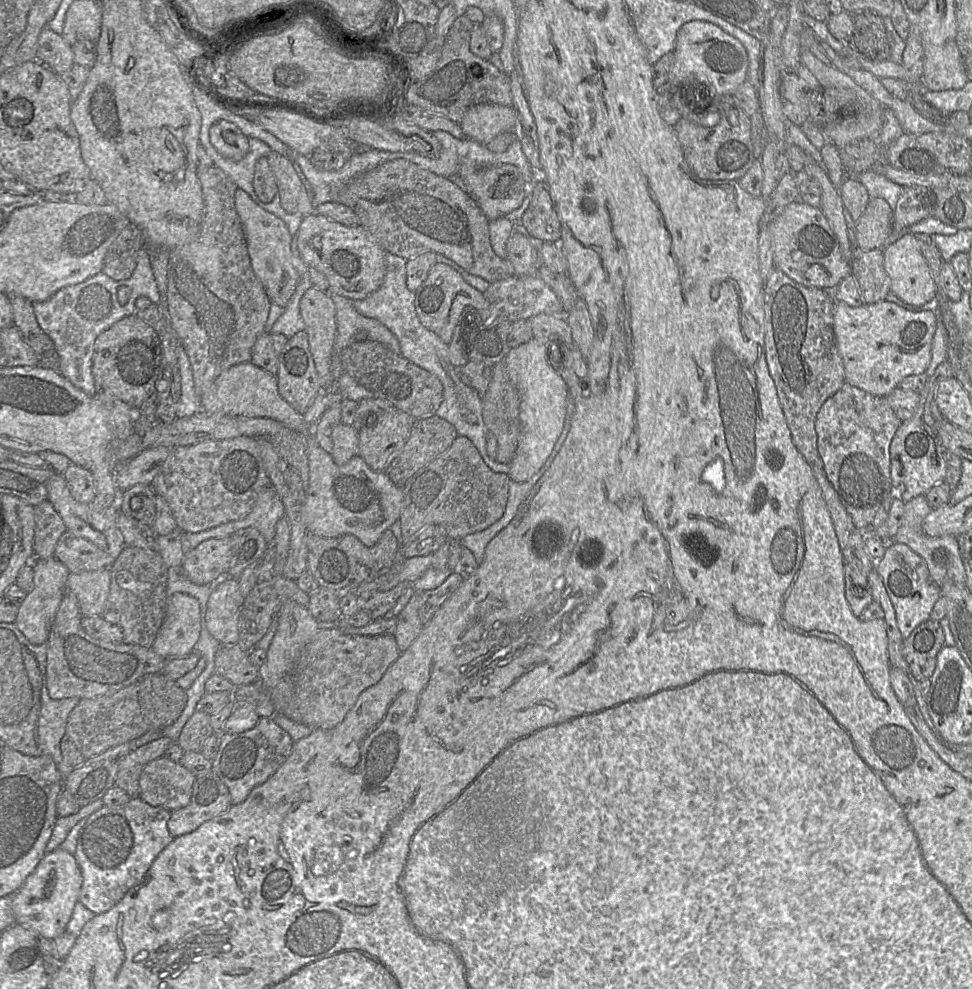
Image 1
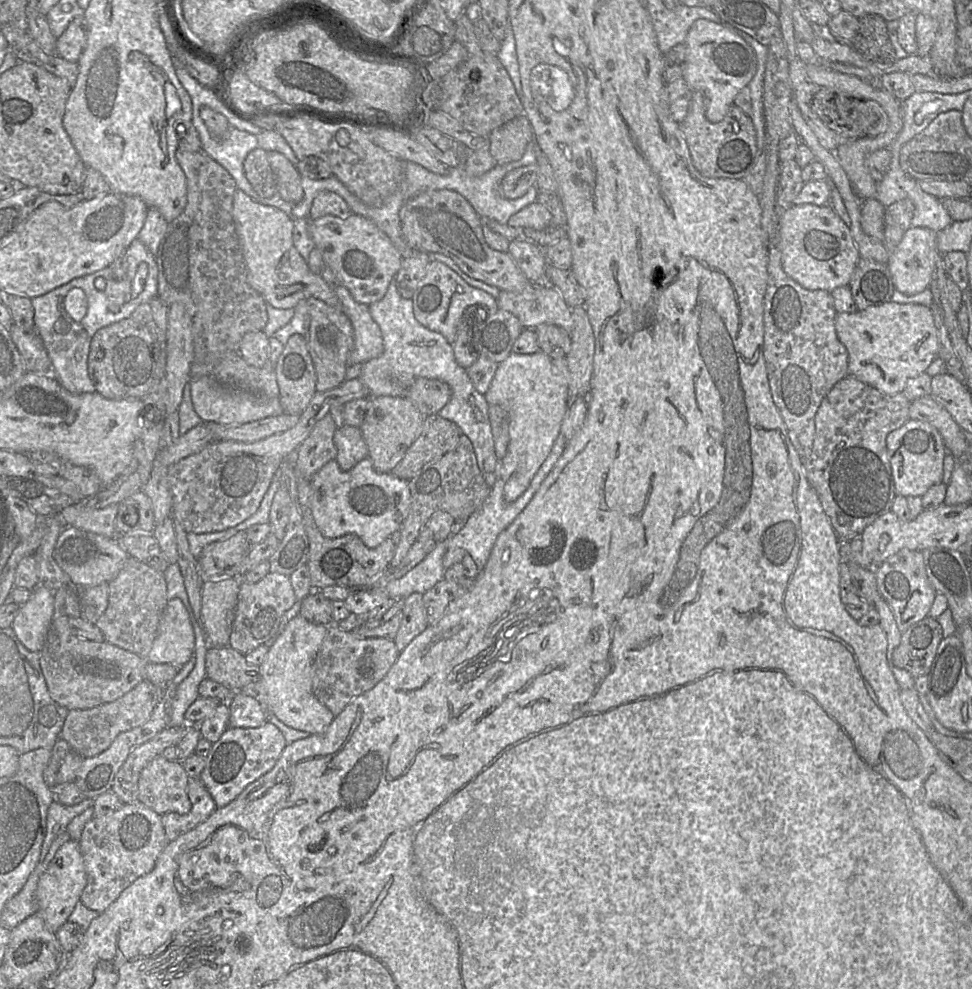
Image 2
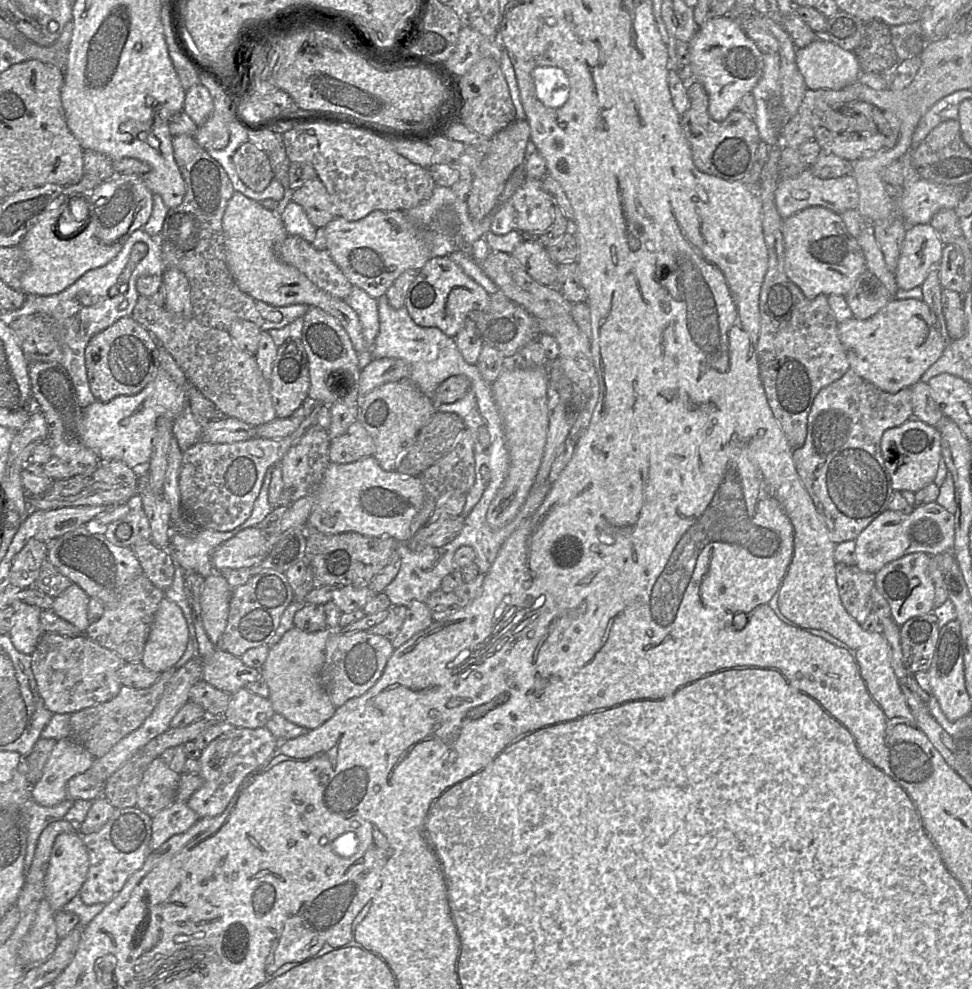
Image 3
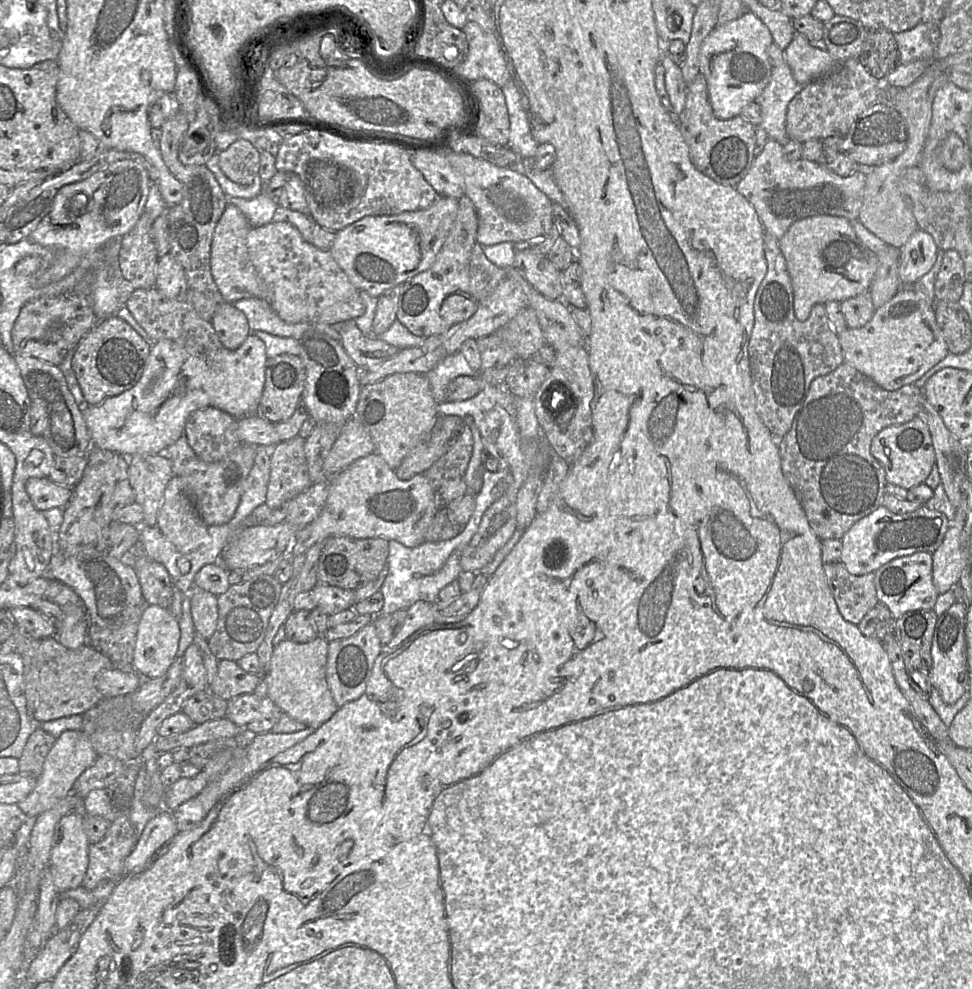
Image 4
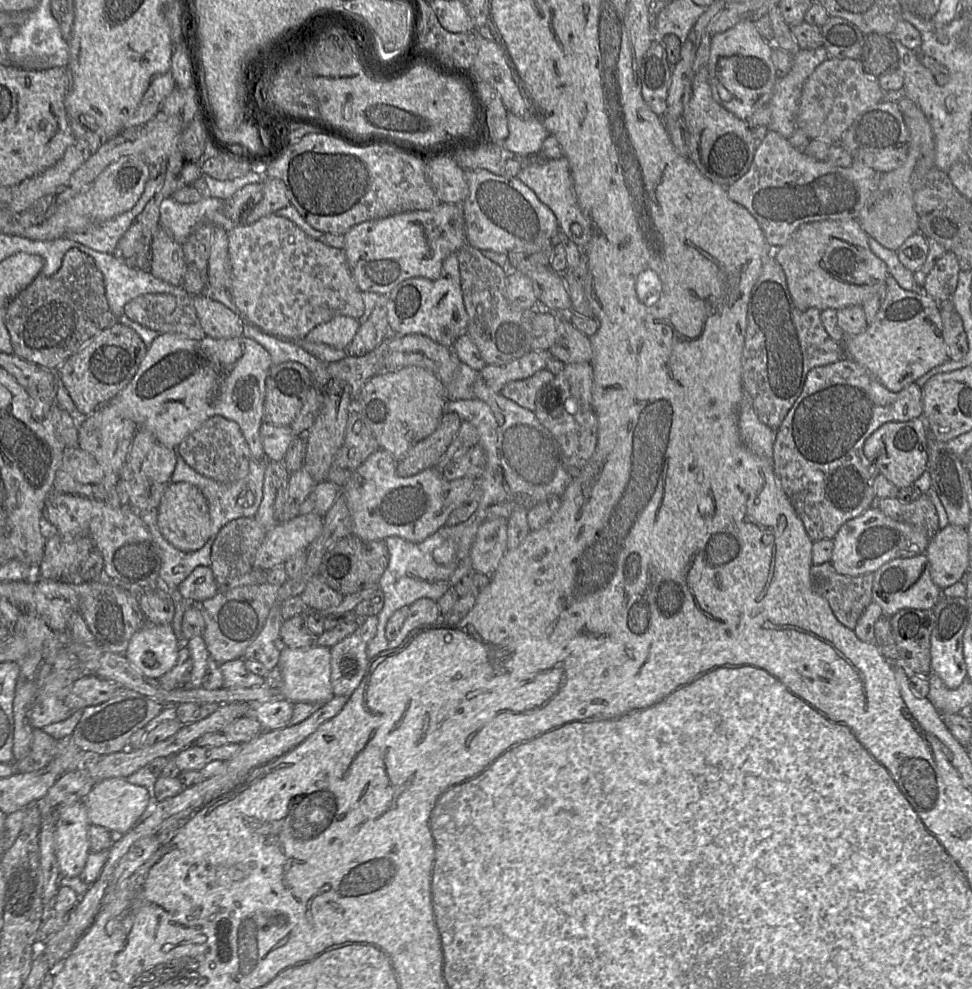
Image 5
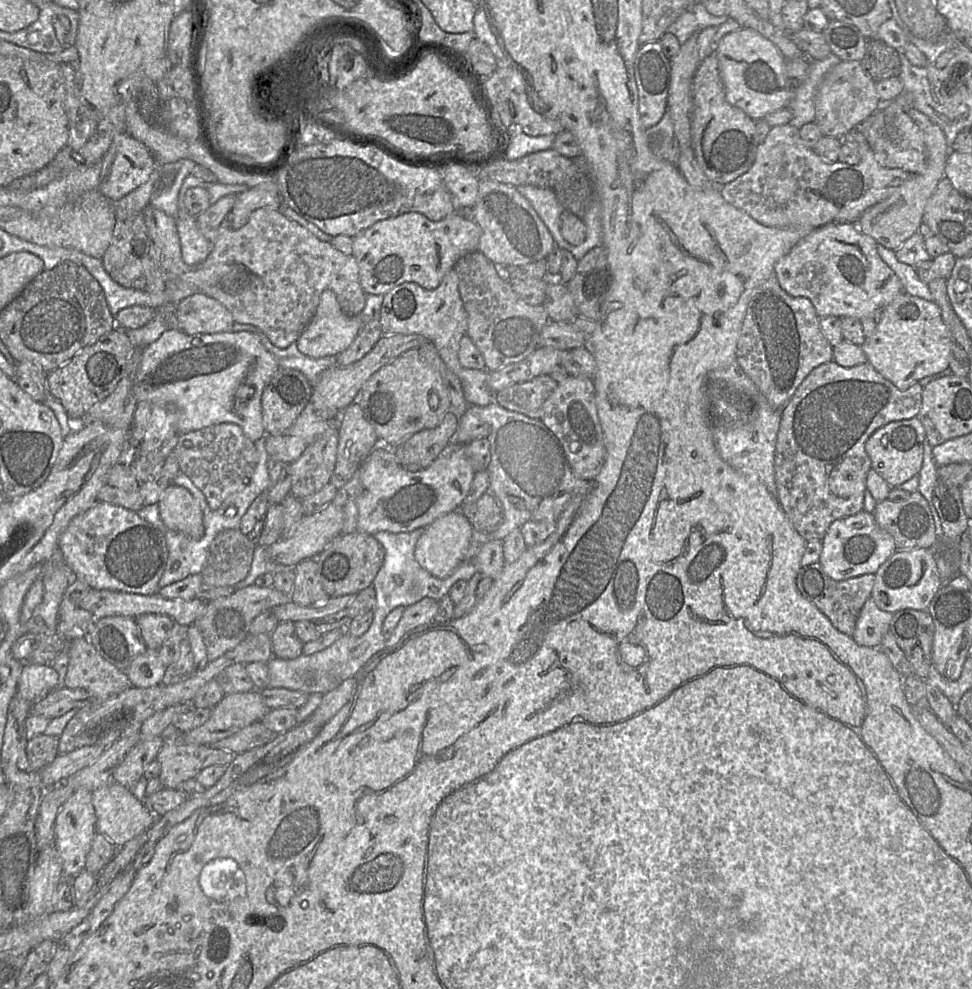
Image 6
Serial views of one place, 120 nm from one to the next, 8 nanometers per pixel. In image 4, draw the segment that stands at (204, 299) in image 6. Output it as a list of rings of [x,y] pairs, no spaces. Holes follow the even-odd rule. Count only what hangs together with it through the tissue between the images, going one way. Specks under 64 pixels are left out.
[[[226,301],[216,310],[210,323],[223,346],[230,350],[238,349],[252,332],[245,314]]]

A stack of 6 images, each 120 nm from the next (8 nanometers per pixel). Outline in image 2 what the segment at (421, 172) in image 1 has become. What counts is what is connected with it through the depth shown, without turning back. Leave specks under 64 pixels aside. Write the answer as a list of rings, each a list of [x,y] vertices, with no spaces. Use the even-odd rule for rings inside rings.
[[[427,190],[409,199],[399,212],[406,243],[415,251],[442,253],[470,277],[500,290],[522,293],[532,284],[508,252],[492,249],[483,234],[483,222],[468,200],[456,191]]]

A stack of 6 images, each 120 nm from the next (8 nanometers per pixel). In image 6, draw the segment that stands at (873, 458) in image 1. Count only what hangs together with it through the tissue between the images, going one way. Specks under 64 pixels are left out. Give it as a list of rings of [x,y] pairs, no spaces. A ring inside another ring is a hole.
[[[834,361],[824,363],[812,370],[802,381],[792,398],[782,408],[782,417],[777,436],[775,450],[775,482],[776,497],[795,530],[806,540],[823,540],[830,525],[837,519],[849,517],[863,511],[864,494],[867,489],[867,474],[872,469],[871,460],[866,453],[865,443],[880,427],[894,421],[908,420],[917,417],[922,403],[923,387],[919,382],[911,385],[907,390],[900,391],[892,382],[883,377],[868,361],[864,364],[843,367]]]

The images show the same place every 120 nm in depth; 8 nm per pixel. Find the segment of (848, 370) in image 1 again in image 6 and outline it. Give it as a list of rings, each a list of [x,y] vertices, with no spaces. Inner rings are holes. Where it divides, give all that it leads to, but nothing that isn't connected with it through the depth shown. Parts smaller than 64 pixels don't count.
[[[903,291],[879,312],[875,331],[865,338],[861,348],[883,377],[905,391],[924,377],[949,368],[953,343],[937,304]]]

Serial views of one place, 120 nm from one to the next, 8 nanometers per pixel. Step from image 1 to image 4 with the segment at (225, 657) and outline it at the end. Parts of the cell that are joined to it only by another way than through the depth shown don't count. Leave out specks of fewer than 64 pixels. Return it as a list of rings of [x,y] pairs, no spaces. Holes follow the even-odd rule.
[[[219,660],[217,674],[208,690],[227,701],[254,692],[260,679],[256,674],[244,671],[237,662]]]

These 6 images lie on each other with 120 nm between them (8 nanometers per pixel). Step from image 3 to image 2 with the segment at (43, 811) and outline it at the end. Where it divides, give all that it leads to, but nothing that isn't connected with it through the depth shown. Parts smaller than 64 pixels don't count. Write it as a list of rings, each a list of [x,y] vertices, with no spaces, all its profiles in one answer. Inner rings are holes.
[[[86,798],[72,806],[63,805],[57,800],[50,804],[47,811],[46,831],[40,853],[40,862],[45,859],[52,841],[67,831],[68,824],[90,806],[93,806],[93,799]]]

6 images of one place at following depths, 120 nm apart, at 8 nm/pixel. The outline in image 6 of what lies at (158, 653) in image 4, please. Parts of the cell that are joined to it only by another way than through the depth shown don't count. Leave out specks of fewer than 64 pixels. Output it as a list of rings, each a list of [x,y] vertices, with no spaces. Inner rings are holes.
[[[147,648],[131,662],[126,673],[131,686],[148,688],[162,683],[166,668],[157,649]]]

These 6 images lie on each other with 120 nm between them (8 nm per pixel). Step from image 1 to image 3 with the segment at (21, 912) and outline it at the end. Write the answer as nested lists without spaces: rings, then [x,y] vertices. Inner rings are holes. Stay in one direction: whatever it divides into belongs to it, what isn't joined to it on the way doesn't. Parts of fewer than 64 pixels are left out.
[[[66,832],[59,834],[46,866],[45,897],[54,912],[61,911],[64,906],[76,895],[87,877],[89,869],[88,852],[79,832]]]

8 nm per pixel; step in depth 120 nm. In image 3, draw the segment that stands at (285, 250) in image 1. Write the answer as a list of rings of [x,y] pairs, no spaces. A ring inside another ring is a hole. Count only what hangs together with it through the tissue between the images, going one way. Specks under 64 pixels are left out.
[[[234,191],[223,215],[222,229],[226,263],[241,291],[272,306],[305,304],[318,307],[341,323],[358,354],[367,350],[359,317],[346,301],[320,289],[296,267],[278,258],[275,245],[280,244],[288,235],[280,215],[263,207],[261,202]]]

